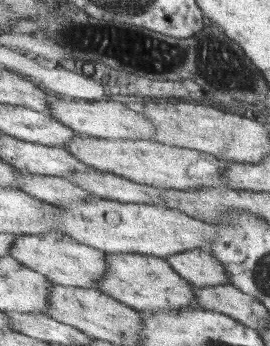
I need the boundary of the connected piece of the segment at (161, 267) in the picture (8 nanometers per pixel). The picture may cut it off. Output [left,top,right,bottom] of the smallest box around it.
[98,252,197,311]

